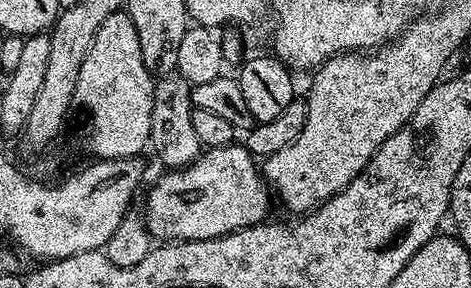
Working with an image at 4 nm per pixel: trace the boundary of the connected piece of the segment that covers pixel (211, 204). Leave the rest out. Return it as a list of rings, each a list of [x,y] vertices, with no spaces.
[[[244,144],[220,145],[214,149],[206,148],[192,161],[170,168],[149,189],[149,198],[145,201],[143,216],[145,226],[154,238],[165,243],[174,241],[206,241],[216,237],[225,237],[250,225],[259,225],[269,213],[271,186],[258,162]]]

